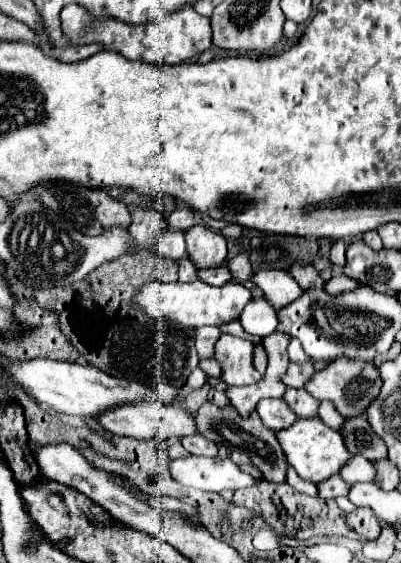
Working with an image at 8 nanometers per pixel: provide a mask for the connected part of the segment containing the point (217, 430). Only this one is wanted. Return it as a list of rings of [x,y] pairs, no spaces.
[[[206,401],[196,413],[194,413],[194,421],[196,421],[196,431],[214,441],[216,445],[224,445],[228,449],[238,449],[238,451],[244,451],[250,455],[252,463],[260,469],[260,473],[264,475],[266,481],[272,481],[272,483],[284,483],[286,481],[286,469],[288,469],[288,461],[284,459],[284,453],[280,449],[280,443],[274,435],[272,429],[268,429],[256,411],[252,411],[252,415],[248,415],[248,419],[240,417],[236,413],[236,409],[232,409],[232,405],[228,407],[218,407],[210,401]]]

